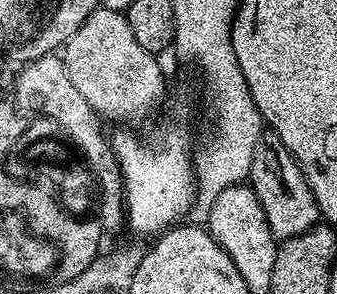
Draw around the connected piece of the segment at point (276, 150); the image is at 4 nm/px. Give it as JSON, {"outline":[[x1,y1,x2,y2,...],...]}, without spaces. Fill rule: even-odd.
{"outline":[[273,133,263,134,257,149,253,149,249,185,257,193,257,201,261,201,265,221,269,221,269,229,275,234,276,240,296,239,320,222,319,206,313,197,313,189,309,189,289,149,285,149,285,145,281,145]]}

